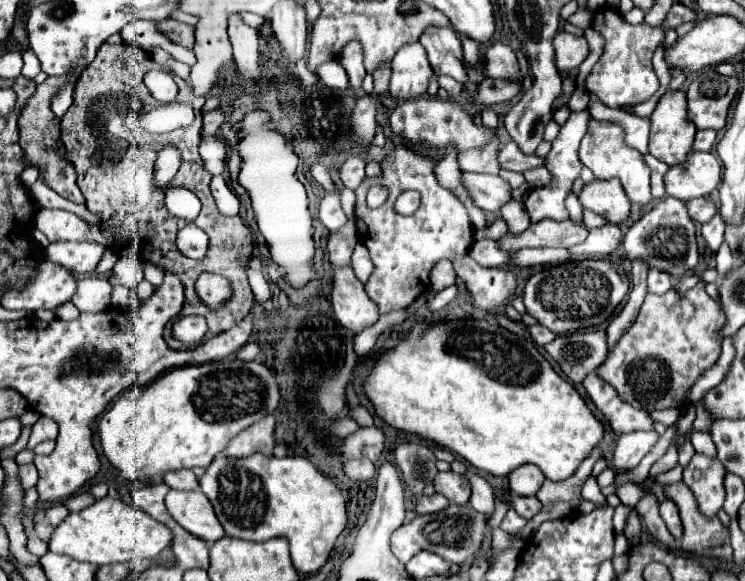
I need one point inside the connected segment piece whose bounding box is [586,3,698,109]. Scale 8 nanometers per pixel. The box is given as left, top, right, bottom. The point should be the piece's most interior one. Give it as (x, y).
(623, 76)

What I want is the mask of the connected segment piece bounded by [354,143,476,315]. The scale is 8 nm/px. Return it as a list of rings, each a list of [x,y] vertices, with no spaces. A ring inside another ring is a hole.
[[[398,143],[388,155],[386,159],[382,159],[380,169],[382,173],[376,177],[366,177],[362,181],[362,185],[354,191],[356,193],[356,227],[358,227],[358,235],[360,241],[368,247],[370,257],[376,265],[376,269],[372,271],[366,287],[366,293],[370,299],[374,299],[374,303],[378,305],[380,313],[390,313],[390,311],[400,311],[410,307],[418,297],[422,297],[428,287],[430,287],[430,271],[434,269],[434,265],[442,259],[454,261],[454,257],[466,255],[470,251],[470,245],[474,245],[474,225],[470,221],[470,215],[466,211],[466,207],[462,205],[462,201],[458,201],[458,197],[454,193],[448,193],[446,187],[438,185],[434,167],[438,165],[440,159],[436,157],[426,157],[420,155],[418,151],[414,151],[412,147],[408,147],[406,143]],[[370,185],[384,185],[390,189],[390,197],[388,201],[378,207],[378,209],[370,209],[366,205],[366,191]],[[404,191],[418,191],[420,193],[420,207],[414,215],[400,215],[394,211],[394,201],[398,199],[400,193]]]

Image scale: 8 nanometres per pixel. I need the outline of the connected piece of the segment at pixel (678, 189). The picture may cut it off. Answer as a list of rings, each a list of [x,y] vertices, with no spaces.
[[[692,151],[684,165],[674,165],[664,177],[666,193],[678,199],[706,197],[720,183],[722,165],[714,153]]]

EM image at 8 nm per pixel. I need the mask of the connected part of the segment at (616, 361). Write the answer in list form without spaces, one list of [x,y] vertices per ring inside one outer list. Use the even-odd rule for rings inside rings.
[[[698,281],[686,293],[670,289],[664,295],[646,295],[638,319],[598,367],[598,375],[632,407],[646,411],[684,407],[698,377],[716,365],[722,353],[722,325],[726,315],[722,315],[722,305],[704,287]]]

